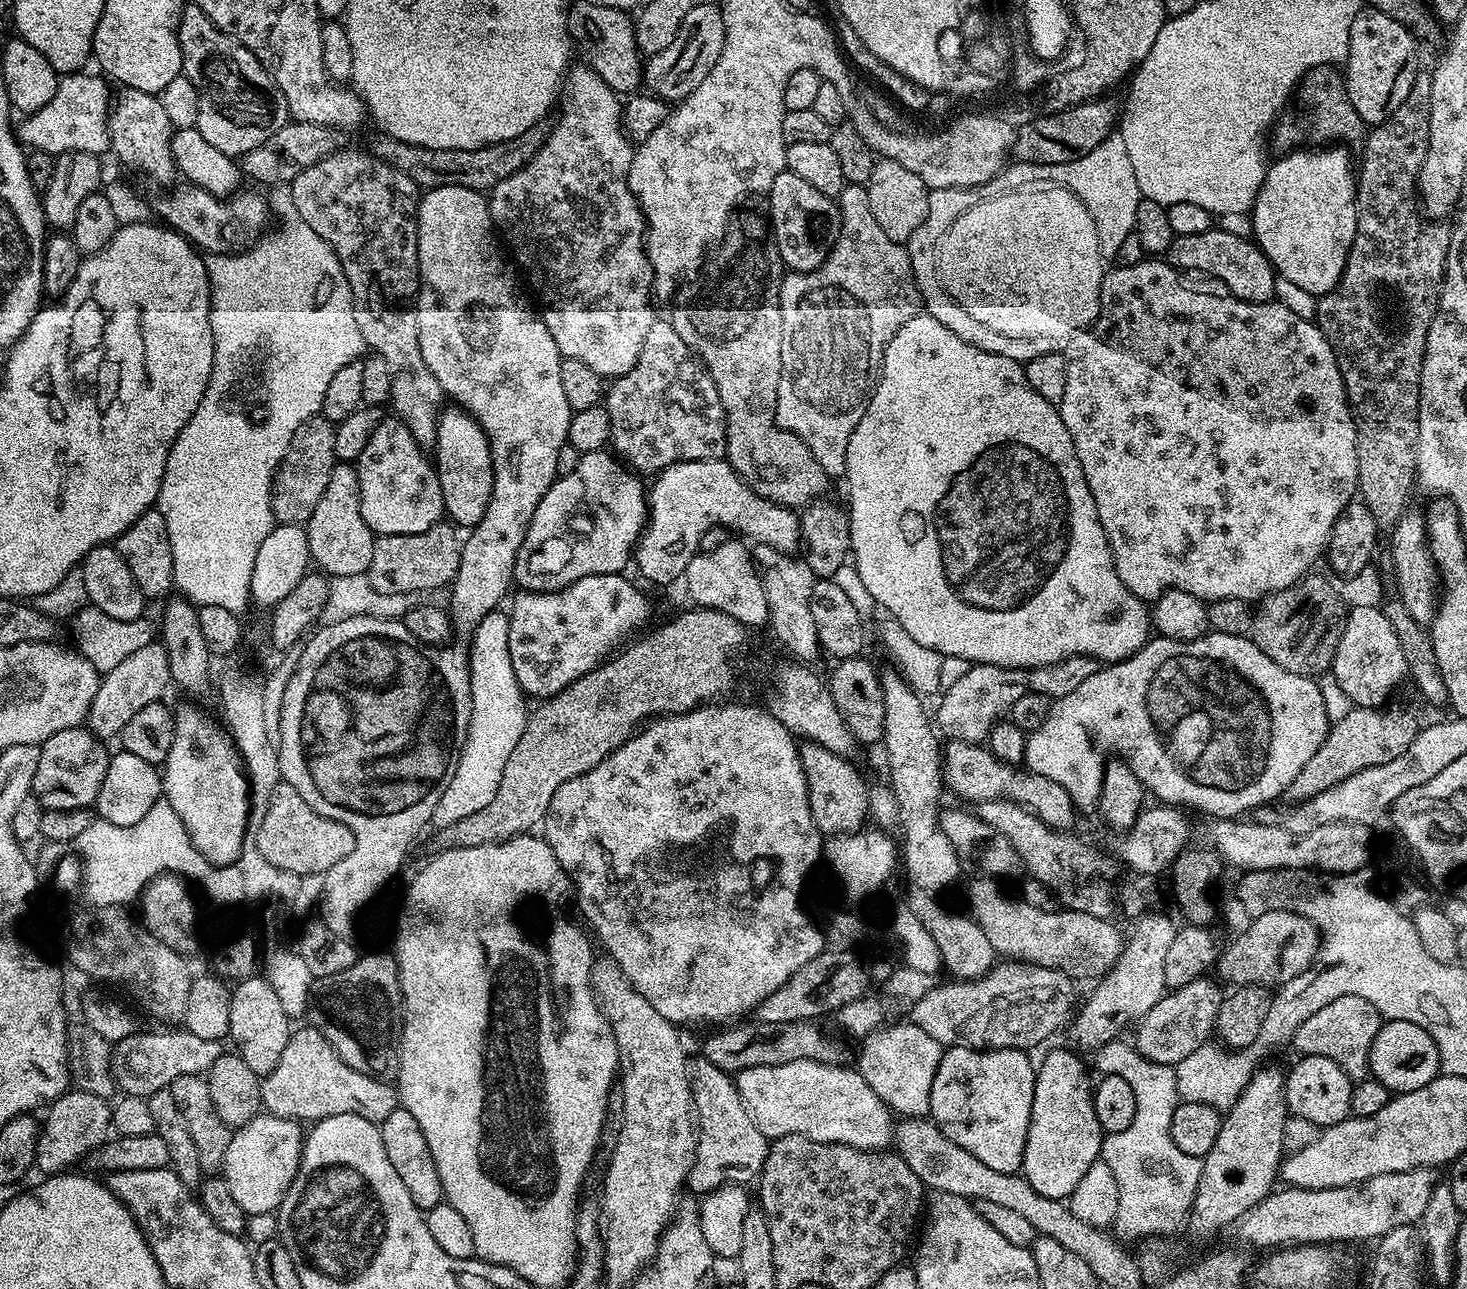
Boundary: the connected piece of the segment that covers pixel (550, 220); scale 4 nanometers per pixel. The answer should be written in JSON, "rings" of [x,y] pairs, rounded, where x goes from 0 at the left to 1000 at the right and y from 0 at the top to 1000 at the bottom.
{"rings":[[[397,51],[398,53],[393,53],[387,57],[383,62],[383,71],[380,74],[380,82],[382,79],[382,94],[377,98],[376,102],[375,102],[371,106],[371,112],[368,114],[366,119],[364,119],[364,123],[361,123],[356,130],[348,135],[345,138],[342,138],[338,144],[334,147],[334,151],[333,152],[333,162],[335,167],[335,173],[337,175],[337,179],[340,181],[342,184],[343,189],[346,190],[348,193],[348,201],[350,202],[351,207],[354,209],[355,212],[359,215],[360,213],[359,220],[361,221],[363,220],[363,223],[364,226],[368,229],[367,238],[369,240],[369,244],[372,253],[375,256],[375,262],[378,262],[378,265],[380,268],[382,277],[387,278],[388,279],[393,279],[395,282],[399,282],[401,287],[405,290],[408,290],[410,293],[419,293],[421,292],[426,292],[432,284],[432,281],[435,281],[435,275],[438,275],[438,265],[440,265],[440,259],[443,259],[443,253],[446,253],[449,247],[448,243],[444,243],[444,236],[446,237],[446,227],[444,226],[444,207],[442,202],[442,193],[440,192],[440,175],[439,172],[439,164],[436,161],[436,157],[434,157],[433,151],[429,147],[428,144],[428,136],[429,135],[429,129],[431,128],[431,119],[432,117],[431,109],[428,108],[428,103],[425,102],[425,88],[424,86],[424,78],[423,75],[419,71],[416,67],[413,67],[413,64],[406,57],[405,54],[402,51]]]}

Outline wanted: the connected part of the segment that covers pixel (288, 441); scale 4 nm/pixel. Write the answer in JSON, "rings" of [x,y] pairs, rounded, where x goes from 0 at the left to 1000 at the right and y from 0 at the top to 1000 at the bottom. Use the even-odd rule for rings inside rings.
{"rings":[[[198,170],[195,171],[189,180],[183,179],[178,182],[177,185],[168,194],[164,194],[160,197],[145,197],[141,199],[142,221],[145,226],[143,256],[146,262],[146,284],[143,290],[143,296],[140,299],[140,306],[138,312],[135,312],[135,318],[132,318],[130,327],[127,327],[127,330],[117,344],[117,348],[113,355],[113,365],[110,368],[108,389],[108,396],[110,402],[113,402],[113,411],[116,414],[119,455],[123,456],[126,459],[123,460],[134,470],[139,465],[155,465],[155,473],[162,476],[166,476],[166,472],[170,469],[170,463],[165,462],[162,458],[165,455],[165,447],[169,439],[169,434],[176,433],[176,425],[179,424],[179,420],[187,409],[185,371],[188,368],[188,364],[191,362],[191,358],[196,351],[197,346],[199,345],[203,330],[206,330],[206,327],[209,327],[213,323],[219,322],[218,316],[219,309],[222,306],[222,299],[225,299],[225,293],[230,290],[230,285],[215,285],[215,245],[218,245],[218,242],[215,242],[215,227],[229,227],[229,230],[234,227],[234,233],[240,233],[240,226],[237,217],[234,216],[234,207],[232,206],[229,195],[219,184],[214,182],[211,175],[205,174],[204,170]]]}

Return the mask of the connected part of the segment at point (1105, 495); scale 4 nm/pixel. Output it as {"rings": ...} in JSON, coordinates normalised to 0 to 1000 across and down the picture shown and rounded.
{"rings":[[[781,200],[773,206],[761,206],[753,210],[753,218],[750,220],[750,244],[743,256],[733,258],[727,265],[728,286],[727,287],[727,306],[724,306],[722,312],[723,324],[727,327],[727,334],[729,334],[729,340],[732,343],[732,349],[735,358],[738,362],[738,368],[740,371],[740,377],[743,377],[743,383],[746,386],[746,393],[748,396],[748,402],[751,405],[751,411],[754,411],[755,422],[758,425],[758,432],[762,442],[762,448],[774,462],[776,465],[787,467],[797,456],[808,458],[821,467],[833,464],[844,464],[856,467],[865,459],[877,458],[889,449],[892,441],[897,434],[903,431],[905,420],[908,416],[908,409],[915,397],[915,394],[923,388],[926,382],[926,349],[924,348],[924,324],[922,322],[922,316],[919,313],[919,306],[916,302],[916,294],[911,280],[909,272],[903,262],[899,251],[885,247],[882,240],[877,240],[872,234],[858,236],[845,233],[839,228],[828,230],[826,227],[817,227],[815,223],[809,223],[804,218],[805,212],[798,205],[791,200]]]}

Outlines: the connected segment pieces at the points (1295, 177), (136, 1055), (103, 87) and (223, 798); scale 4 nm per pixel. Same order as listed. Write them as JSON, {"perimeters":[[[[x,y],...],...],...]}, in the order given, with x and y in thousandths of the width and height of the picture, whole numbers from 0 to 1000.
{"perimeters":[[[[916,113],[898,116],[881,116],[873,120],[870,127],[864,128],[862,140],[852,162],[853,183],[856,192],[862,195],[872,216],[882,219],[888,225],[901,230],[913,220],[922,189],[924,184],[925,137],[922,137],[922,124]]],[[[127,799],[122,800],[95,800],[78,811],[76,831],[82,848],[100,852],[106,847],[112,846],[121,836],[135,835],[144,831],[146,824],[151,818],[151,808],[135,805]]],[[[44,57],[34,79],[25,87],[18,88],[12,96],[12,108],[17,116],[33,118],[37,123],[46,118],[58,118],[68,121],[74,117],[74,63],[70,58]]],[[[120,549],[119,552],[120,566],[119,566],[119,576],[116,579],[116,585],[113,585],[110,593],[110,618],[115,624],[121,631],[124,641],[128,645],[128,649],[131,651],[131,655],[136,660],[136,665],[142,668],[145,672],[158,672],[163,668],[164,660],[166,659],[168,649],[166,645],[169,642],[169,624],[170,627],[170,609],[168,601],[168,597],[164,590],[164,584],[161,583],[161,578],[154,570],[153,566],[149,561],[147,562],[145,559],[141,559],[134,549]]]]}

